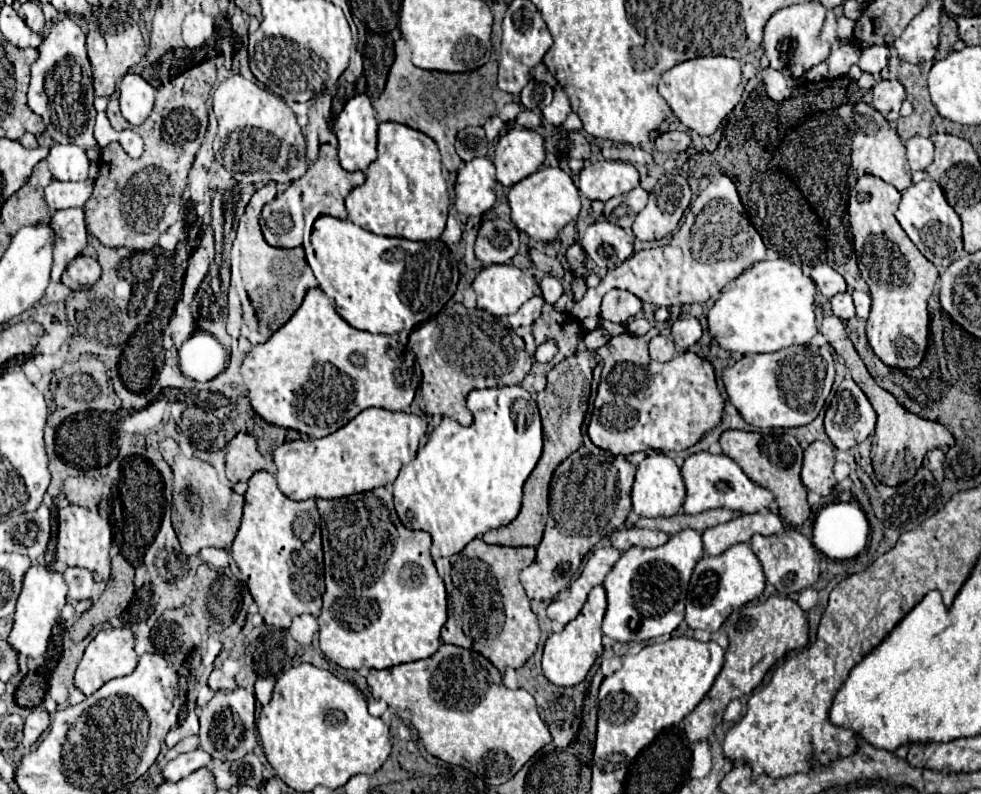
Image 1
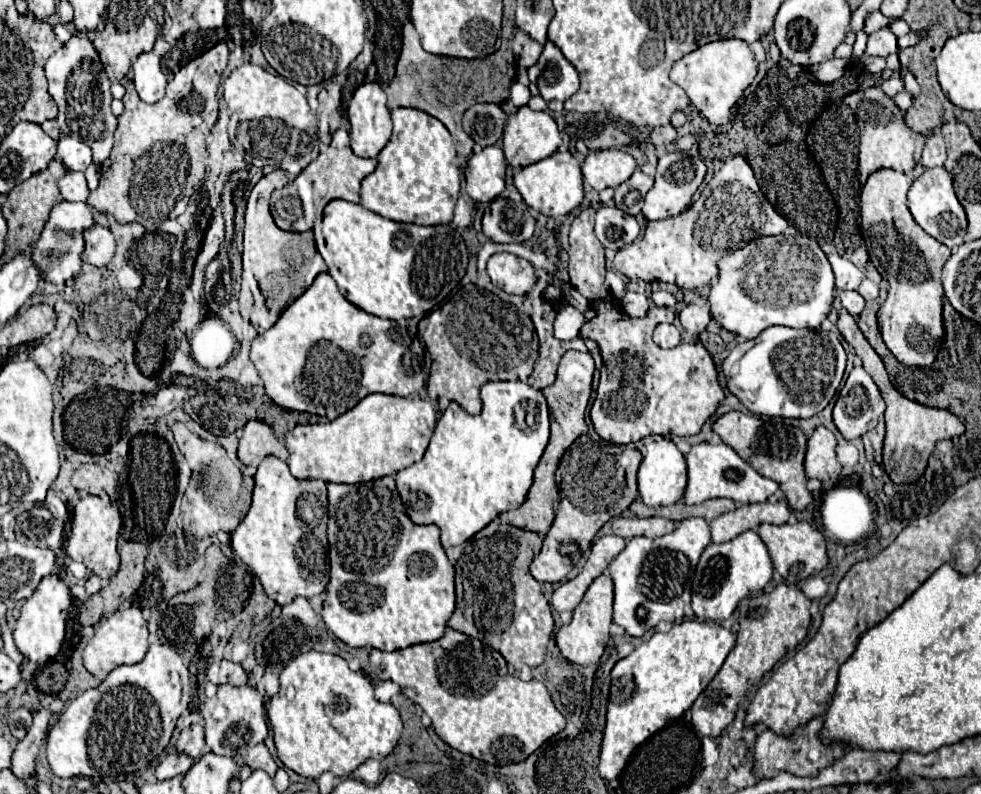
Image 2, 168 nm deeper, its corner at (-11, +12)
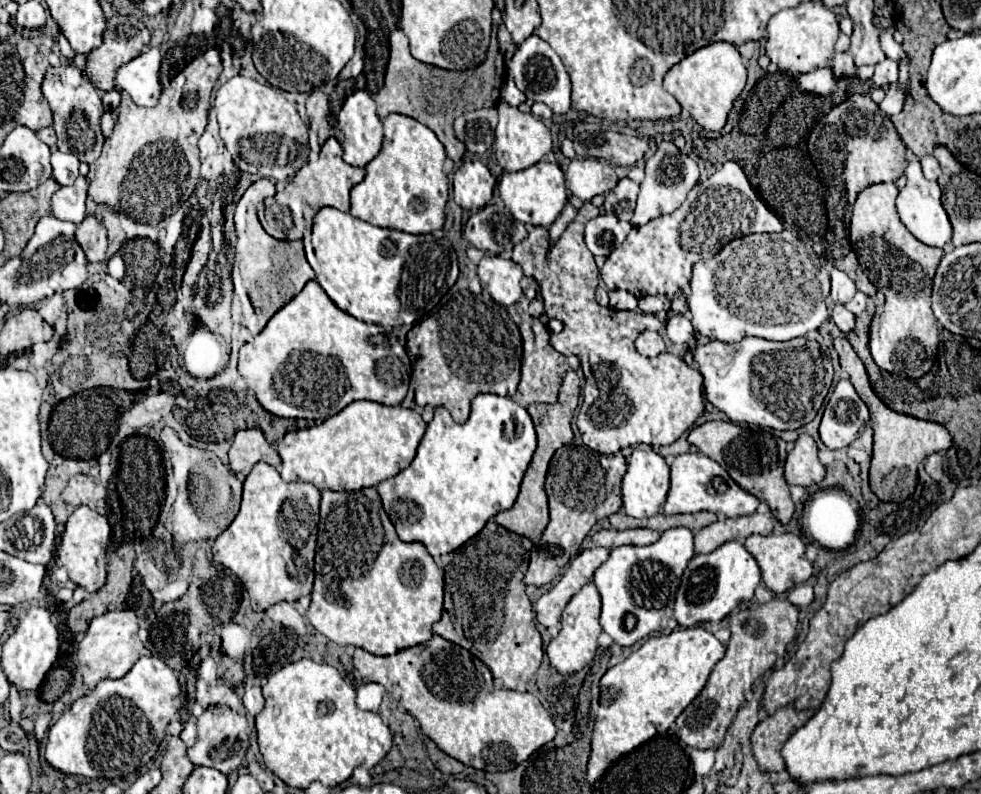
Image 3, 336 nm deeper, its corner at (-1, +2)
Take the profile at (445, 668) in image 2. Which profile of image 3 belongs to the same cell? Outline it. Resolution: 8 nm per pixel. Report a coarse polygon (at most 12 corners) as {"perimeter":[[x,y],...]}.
{"perimeter":[[441,636],[353,666],[439,750],[513,770],[555,738],[535,694]]}

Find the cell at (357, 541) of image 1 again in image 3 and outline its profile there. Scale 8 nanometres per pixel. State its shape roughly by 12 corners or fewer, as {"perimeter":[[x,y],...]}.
{"perimeter":[[375,488],[323,490],[309,622],[389,656],[441,620],[444,572]]}

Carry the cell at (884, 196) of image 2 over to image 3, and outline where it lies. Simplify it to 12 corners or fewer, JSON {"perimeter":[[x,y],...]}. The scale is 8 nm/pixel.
{"perimeter":[[895,184],[867,186],[849,240],[885,294],[869,332],[875,364],[919,378],[939,322],[943,250],[901,224]]}

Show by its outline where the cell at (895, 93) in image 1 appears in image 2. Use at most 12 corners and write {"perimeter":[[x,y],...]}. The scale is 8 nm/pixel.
{"perimeter":[[899,74],[881,84],[883,92],[893,98],[903,90],[903,80]]}

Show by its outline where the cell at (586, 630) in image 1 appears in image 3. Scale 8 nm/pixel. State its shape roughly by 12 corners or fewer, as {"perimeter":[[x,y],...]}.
{"perimeter":[[593,582],[565,606],[547,646],[559,674],[589,666],[601,634]]}

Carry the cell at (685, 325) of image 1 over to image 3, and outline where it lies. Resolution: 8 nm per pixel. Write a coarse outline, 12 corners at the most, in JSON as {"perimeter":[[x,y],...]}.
{"perimeter":[[687,316],[667,320],[667,336],[675,344],[695,342]]}

